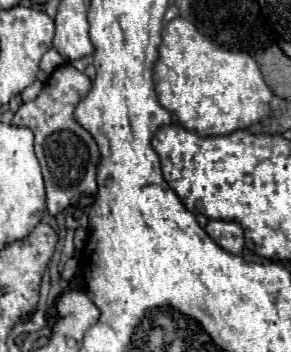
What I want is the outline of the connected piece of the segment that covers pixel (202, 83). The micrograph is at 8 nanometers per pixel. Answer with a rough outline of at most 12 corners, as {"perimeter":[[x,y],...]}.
{"perimeter":[[180,16],[162,26],[158,102],[200,136],[270,114],[246,51]]}

